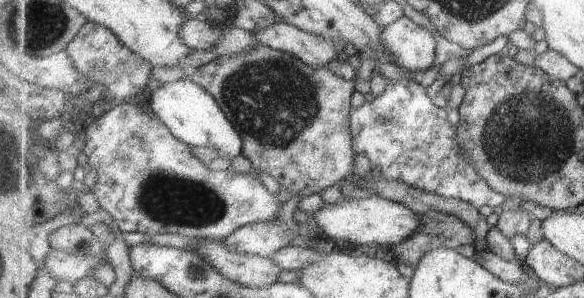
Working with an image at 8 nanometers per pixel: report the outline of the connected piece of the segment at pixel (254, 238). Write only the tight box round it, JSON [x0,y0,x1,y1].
[223,213,300,258]

